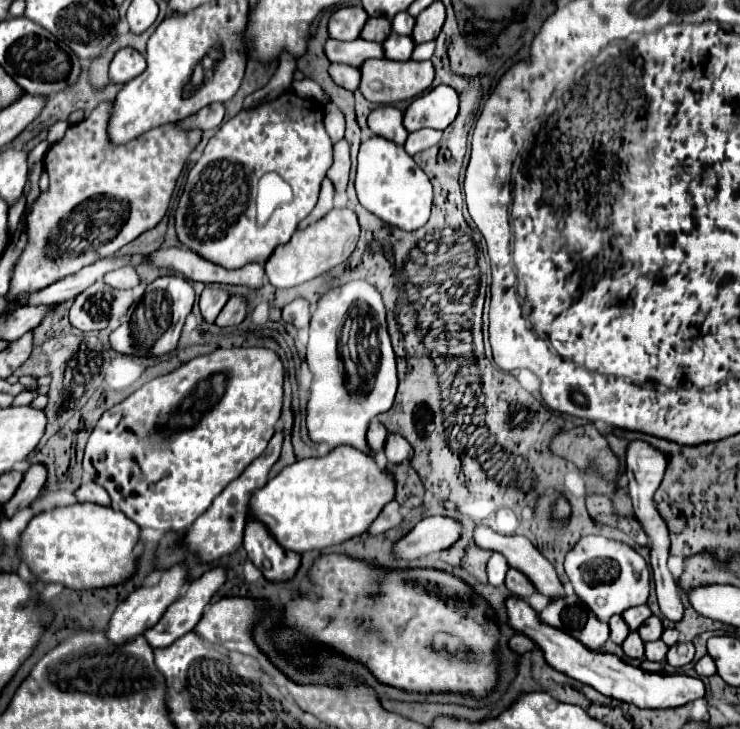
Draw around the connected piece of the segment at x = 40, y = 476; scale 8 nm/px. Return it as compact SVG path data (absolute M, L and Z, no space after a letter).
M31 465L29 471L23 475L21 485L17 487L15 495L3 505L5 511L1 511L1 519L11 519L15 511L27 507L31 501L35 501L35 497L39 495L43 483L47 479L47 471L43 465Z

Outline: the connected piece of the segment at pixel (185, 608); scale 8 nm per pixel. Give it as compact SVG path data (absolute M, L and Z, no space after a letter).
M211 567L211 569L205 571L197 581L189 583L189 589L185 591L185 595L179 597L179 599L163 613L163 617L161 617L149 631L145 631L145 639L149 639L149 645L151 645L153 649L157 649L157 647L169 647L175 639L179 639L181 635L193 631L195 625L199 623L205 607L209 605L211 597L221 589L221 585L223 585L225 581L227 581L227 569L225 569L225 567Z

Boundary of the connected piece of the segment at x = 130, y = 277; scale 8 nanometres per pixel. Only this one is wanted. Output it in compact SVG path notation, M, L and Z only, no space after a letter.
M133 265L127 267L119 267L117 271L109 271L109 275L105 275L105 283L111 287L119 287L119 289L127 289L127 287L135 287L139 285L139 275L135 271Z

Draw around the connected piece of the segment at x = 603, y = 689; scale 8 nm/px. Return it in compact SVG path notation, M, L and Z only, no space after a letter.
M507 599L507 613L509 613L509 625L515 631L533 639L537 643L537 647L543 649L545 659L553 669L557 669L585 685L591 685L593 689L597 689L599 693L603 693L607 697L613 697L613 699L619 699L625 703L633 703L633 705L645 707L645 709L669 709L669 707L681 707L681 705L701 699L705 695L705 685L701 679L687 677L687 675L647 673L639 667L633 667L633 665L621 661L619 657L615 657L611 653L599 653L599 651L585 649L585 645L577 643L577 639L573 639L571 635L565 635L563 631L557 631L557 629L541 623L537 619L535 609L525 599Z

